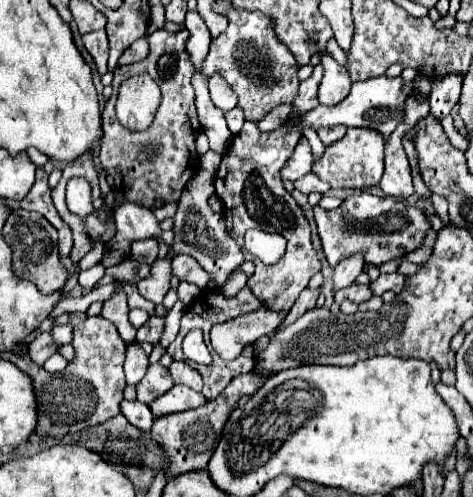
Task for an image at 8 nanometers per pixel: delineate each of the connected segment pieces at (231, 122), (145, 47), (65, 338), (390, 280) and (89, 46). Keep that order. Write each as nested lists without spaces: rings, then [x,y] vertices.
[[[239,107],[227,111],[227,113],[225,113],[225,119],[227,119],[227,125],[229,125],[231,133],[241,131],[241,127],[243,127],[243,123],[245,123],[245,119],[243,119],[243,111],[241,111]]]
[[[141,37],[123,51],[123,55],[119,57],[119,65],[129,65],[129,63],[135,63],[135,61],[141,61],[141,59],[147,57],[147,53],[149,53],[149,43],[147,43],[145,37]]]
[[[55,325],[51,333],[57,345],[65,345],[65,343],[71,343],[71,331],[73,331],[71,325]]]
[[[389,273],[389,275],[381,275],[375,283],[371,283],[371,289],[375,289],[375,295],[383,295],[385,291],[395,291],[399,293],[401,287],[405,287],[407,283],[407,275],[401,273]]]
[[[103,29],[93,31],[93,33],[85,33],[83,35],[83,45],[93,55],[95,65],[97,65],[99,73],[103,75],[107,71],[107,33]]]

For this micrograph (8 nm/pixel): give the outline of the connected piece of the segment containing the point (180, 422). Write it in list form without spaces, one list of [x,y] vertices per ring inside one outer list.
[[[255,371],[237,375],[215,401],[209,401],[203,407],[197,407],[191,411],[171,413],[171,415],[165,415],[163,419],[155,419],[153,427],[151,427],[151,437],[157,443],[161,443],[161,447],[165,449],[165,455],[169,459],[169,465],[167,465],[169,471],[173,475],[179,475],[179,473],[193,471],[193,469],[205,469],[215,451],[215,443],[219,443],[221,431],[223,431],[231,411],[235,409],[235,401],[243,395],[251,395],[251,393],[259,391],[259,387],[263,387],[265,381],[267,381],[267,375],[259,375]]]

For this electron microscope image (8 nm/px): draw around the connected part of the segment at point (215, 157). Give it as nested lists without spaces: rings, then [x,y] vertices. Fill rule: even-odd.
[[[209,149],[209,151],[205,155],[200,157],[201,168],[208,171],[212,175],[215,175],[221,160],[222,155],[219,155]]]

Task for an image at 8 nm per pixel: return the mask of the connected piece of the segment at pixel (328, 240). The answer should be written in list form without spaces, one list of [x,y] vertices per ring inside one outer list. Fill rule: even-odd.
[[[371,193],[351,195],[337,209],[326,210],[316,205],[313,212],[317,227],[329,227],[329,231],[319,231],[319,239],[331,267],[341,263],[343,257],[355,255],[355,251],[363,251],[363,257],[371,265],[381,265],[385,261],[403,257],[423,243],[425,231],[429,229],[423,211],[409,207],[403,201],[377,197]]]

